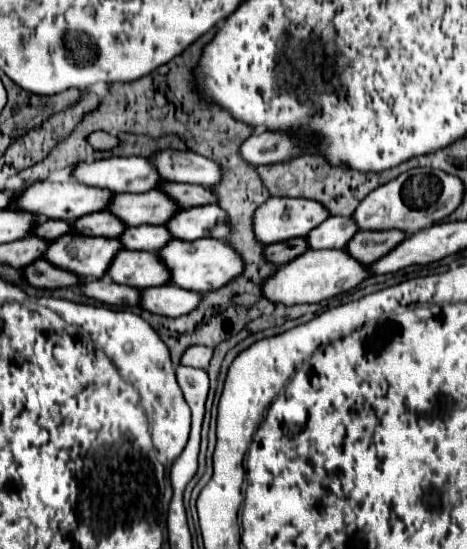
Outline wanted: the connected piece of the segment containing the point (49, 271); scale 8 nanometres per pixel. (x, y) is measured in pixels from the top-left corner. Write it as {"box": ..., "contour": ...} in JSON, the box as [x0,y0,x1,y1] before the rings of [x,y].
{"box":[25,259,81,289],"contour":[[[39,259],[31,265],[25,267],[25,279],[35,285],[35,287],[47,287],[47,289],[55,289],[55,287],[73,287],[73,285],[81,285],[81,277],[51,265],[45,259]]]}

